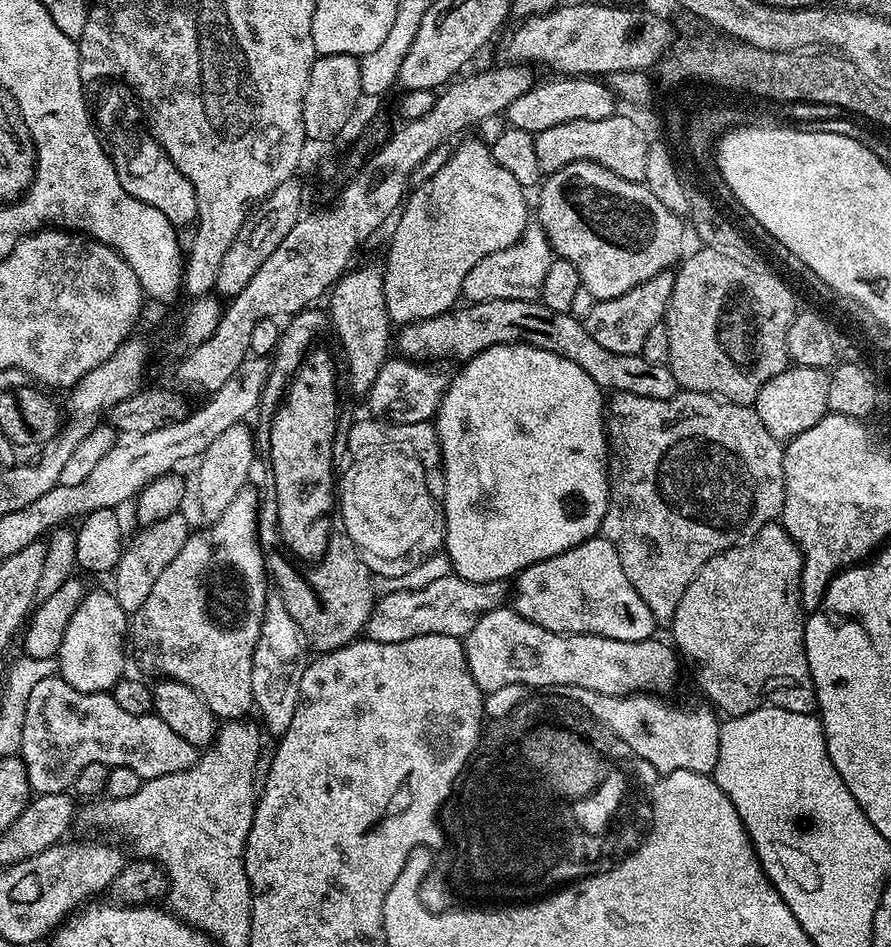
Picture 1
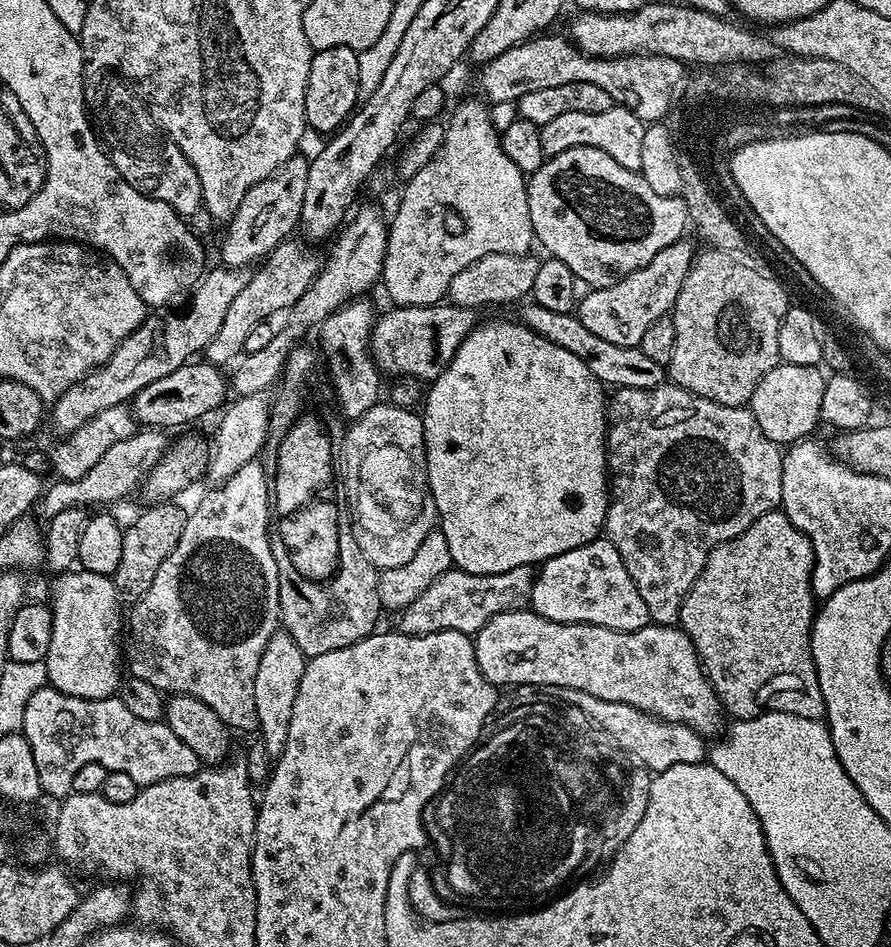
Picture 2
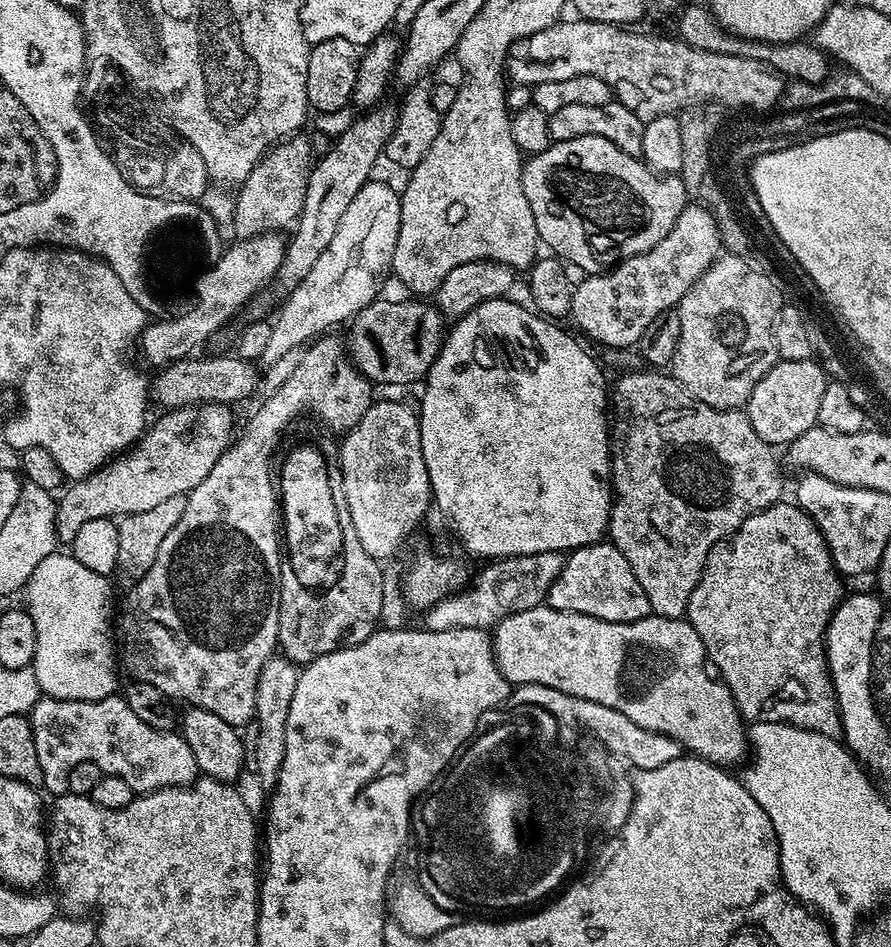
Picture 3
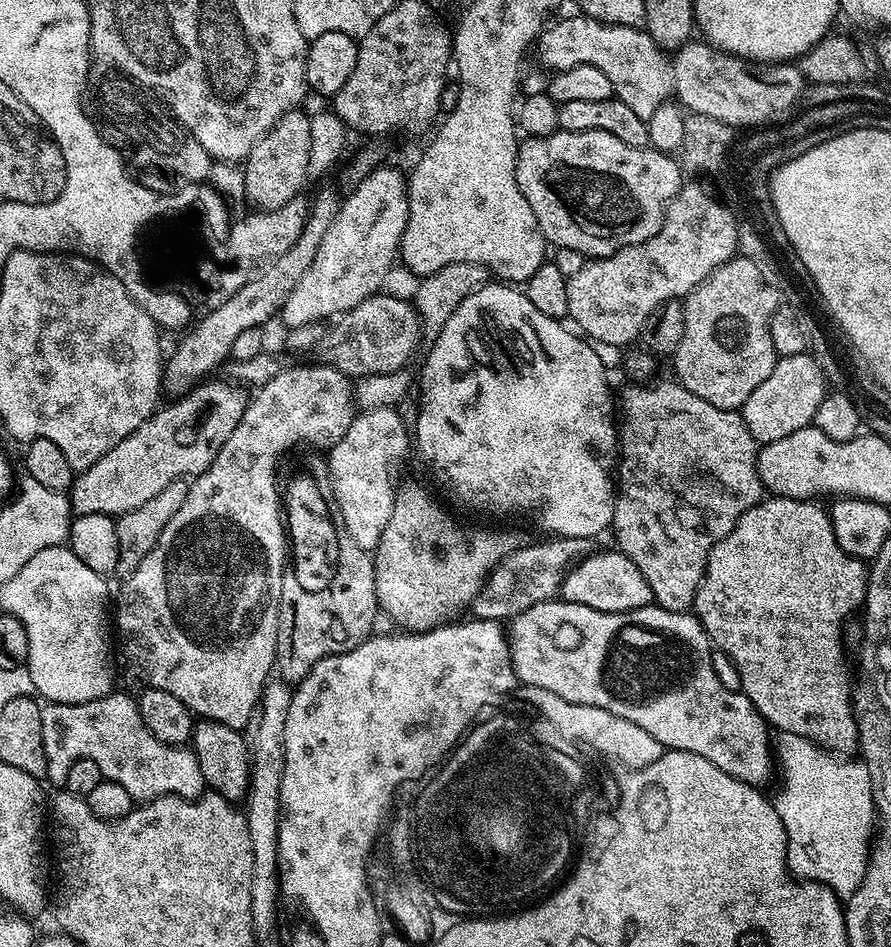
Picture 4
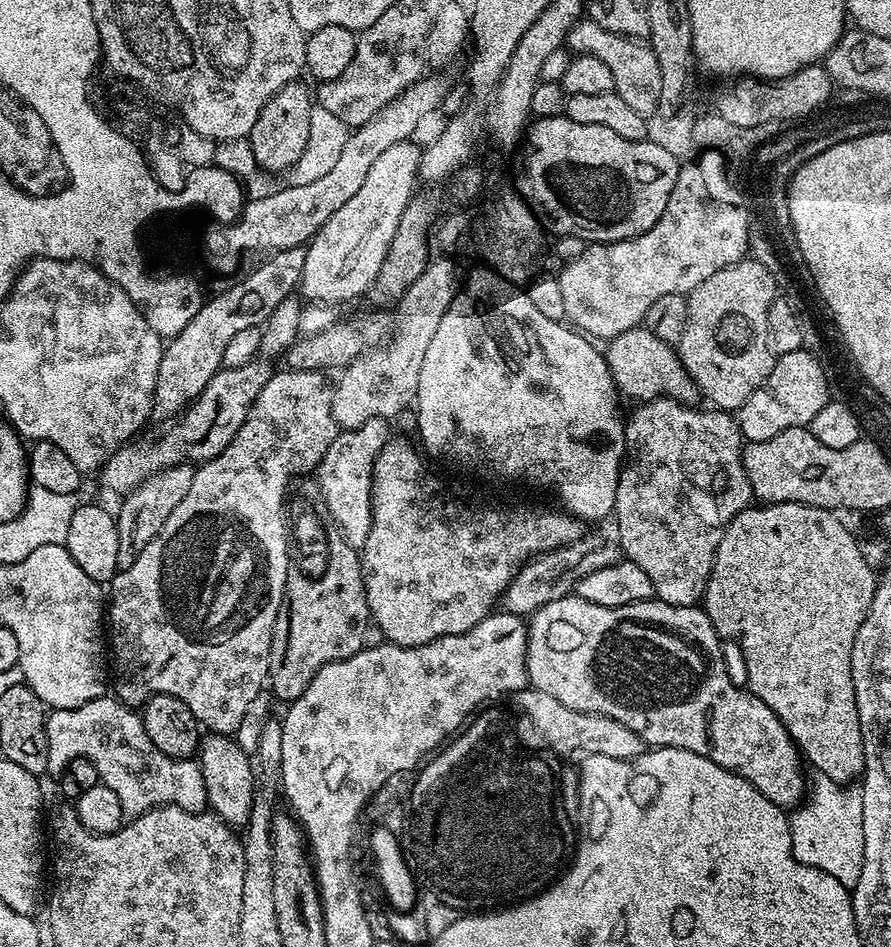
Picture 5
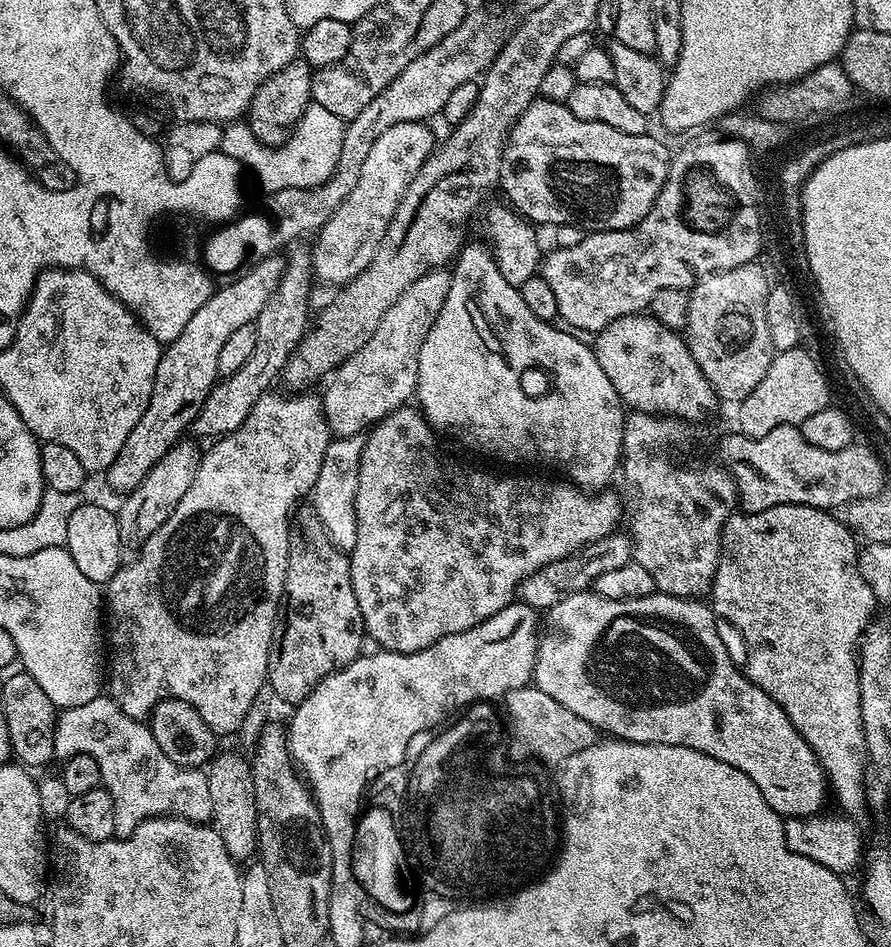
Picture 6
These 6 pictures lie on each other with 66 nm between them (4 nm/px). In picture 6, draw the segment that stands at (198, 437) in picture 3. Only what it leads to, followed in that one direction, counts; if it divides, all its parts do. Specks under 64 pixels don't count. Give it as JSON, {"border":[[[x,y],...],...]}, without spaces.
{"border":[[[300,248],[292,257],[290,255],[287,257],[278,290],[274,290],[274,294],[270,294],[270,302],[266,302],[266,306],[262,306],[262,314],[258,314],[254,325],[254,350],[250,353],[250,358],[246,358],[245,364],[240,369],[234,370],[232,376],[223,377],[213,386],[202,410],[197,414],[196,420],[191,426],[193,433],[197,432],[200,436],[212,436],[211,438],[229,436],[234,430],[238,430],[238,426],[242,426],[242,422],[246,422],[246,418],[258,402],[258,398],[262,398],[265,392],[275,385],[272,384],[275,380],[281,379],[285,366],[292,361],[294,350],[302,342],[302,338],[310,327],[310,292],[313,285],[312,252],[308,248],[307,250]]]}

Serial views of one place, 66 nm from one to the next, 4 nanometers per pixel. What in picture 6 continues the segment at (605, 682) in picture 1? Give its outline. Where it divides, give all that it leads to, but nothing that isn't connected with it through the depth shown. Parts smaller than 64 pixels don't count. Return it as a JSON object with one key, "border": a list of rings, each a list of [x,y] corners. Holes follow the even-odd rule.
{"border":[[[594,590],[587,592],[569,592],[553,608],[547,609],[542,620],[540,632],[540,645],[536,651],[536,665],[532,671],[532,680],[535,687],[542,689],[554,702],[566,706],[566,710],[578,714],[578,718],[586,718],[601,733],[617,740],[629,740],[635,744],[669,744],[670,746],[686,746],[698,750],[702,754],[710,754],[730,766],[734,770],[742,770],[762,790],[762,798],[766,798],[769,806],[782,818],[803,818],[814,816],[821,811],[824,799],[829,799],[830,785],[828,777],[824,775],[824,768],[818,762],[814,750],[794,730],[794,722],[786,718],[786,710],[766,694],[752,680],[748,679],[743,671],[736,669],[720,632],[716,629],[718,617],[707,603],[696,598],[682,596],[667,596],[665,592],[655,591],[646,598],[634,598],[633,600],[611,600],[602,598]],[[620,612],[664,612],[664,616],[672,616],[672,620],[684,620],[708,648],[712,648],[712,656],[716,656],[716,680],[712,680],[712,688],[696,700],[696,704],[684,704],[684,708],[660,708],[660,712],[628,712],[628,708],[620,708],[620,704],[612,704],[612,700],[604,700],[588,680],[584,680],[584,668],[580,668],[580,644],[592,644],[596,640],[596,632],[612,620],[612,616],[620,616]]]}

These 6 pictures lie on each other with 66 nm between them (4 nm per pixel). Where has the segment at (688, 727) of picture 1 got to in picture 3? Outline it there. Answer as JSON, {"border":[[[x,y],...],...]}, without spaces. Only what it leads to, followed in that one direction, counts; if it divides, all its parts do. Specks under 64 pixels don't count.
{"border":[[[522,684],[513,687],[510,696],[519,697],[524,704],[530,702],[534,706],[548,708],[549,710],[556,712],[560,720],[573,721],[576,724],[586,726],[586,730],[590,730],[590,734],[594,734],[598,738],[598,742],[602,742],[609,750],[618,754],[624,760],[629,760],[631,764],[638,766],[639,768],[654,770],[658,766],[666,766],[666,762],[674,762],[682,755],[680,743],[674,738],[670,738],[666,734],[658,734],[654,730],[646,730],[642,726],[630,722],[630,718],[626,718],[626,714],[622,714],[610,706],[602,706],[598,702],[590,702],[586,698],[574,698],[570,694],[562,694],[562,690],[554,690],[550,686],[542,686],[541,684]]]}

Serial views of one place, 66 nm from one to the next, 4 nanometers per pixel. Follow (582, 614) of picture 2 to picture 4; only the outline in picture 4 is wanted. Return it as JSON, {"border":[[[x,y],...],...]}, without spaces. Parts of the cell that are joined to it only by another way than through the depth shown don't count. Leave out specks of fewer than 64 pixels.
{"border":[[[596,550],[585,556],[575,568],[569,570],[559,595],[575,604],[590,606],[590,610],[603,612],[629,612],[653,603],[652,591],[646,583],[646,578],[642,578],[642,570],[638,570],[638,566],[634,566],[634,562],[630,562],[624,552],[611,551]]]}

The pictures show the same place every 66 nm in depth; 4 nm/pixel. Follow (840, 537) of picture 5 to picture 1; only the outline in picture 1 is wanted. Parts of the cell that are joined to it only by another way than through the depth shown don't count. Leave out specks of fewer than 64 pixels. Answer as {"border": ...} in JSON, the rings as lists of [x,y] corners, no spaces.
{"border":[[[773,522],[762,526],[762,530],[744,543],[714,554],[714,558],[698,570],[694,582],[686,586],[686,594],[682,594],[678,610],[674,610],[670,640],[677,653],[692,663],[697,686],[721,713],[724,711],[725,717],[750,714],[767,707],[795,712],[812,712],[816,708],[816,691],[804,649],[806,613],[800,606],[803,565],[800,547],[794,538],[790,538],[783,523]]]}

